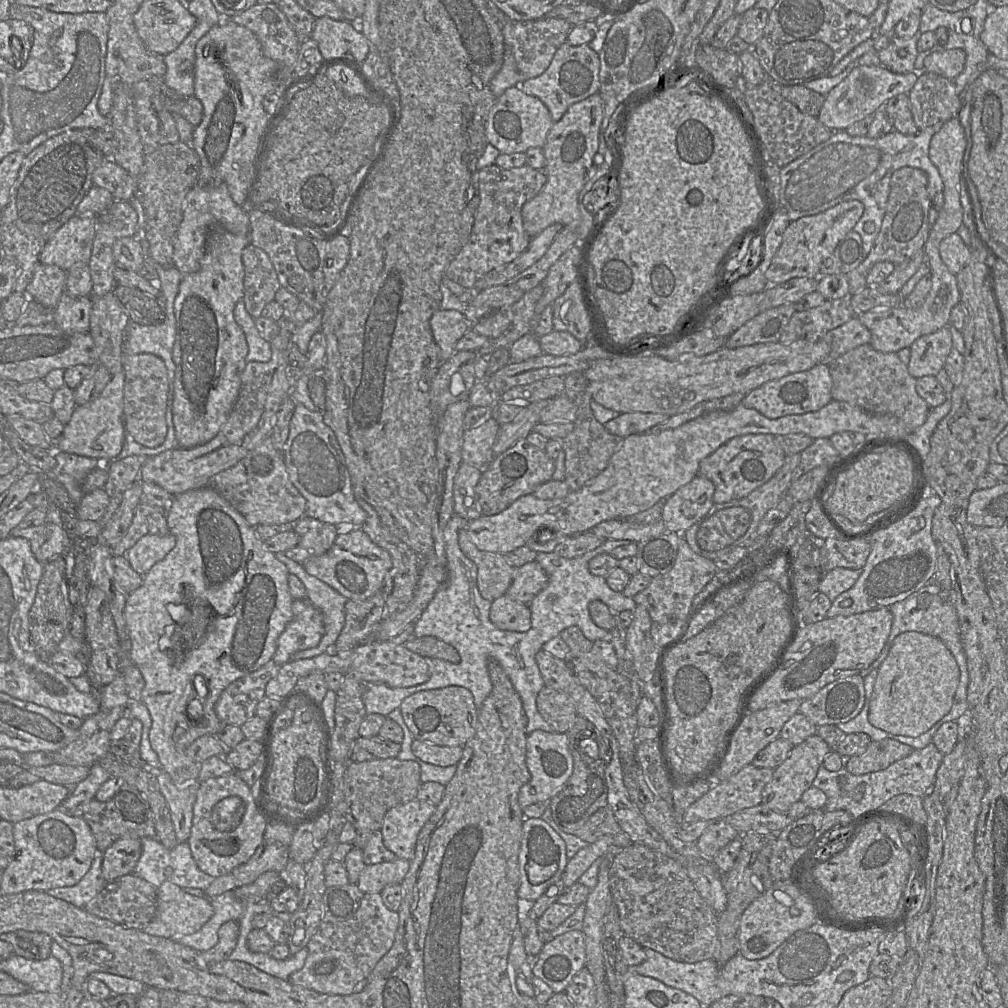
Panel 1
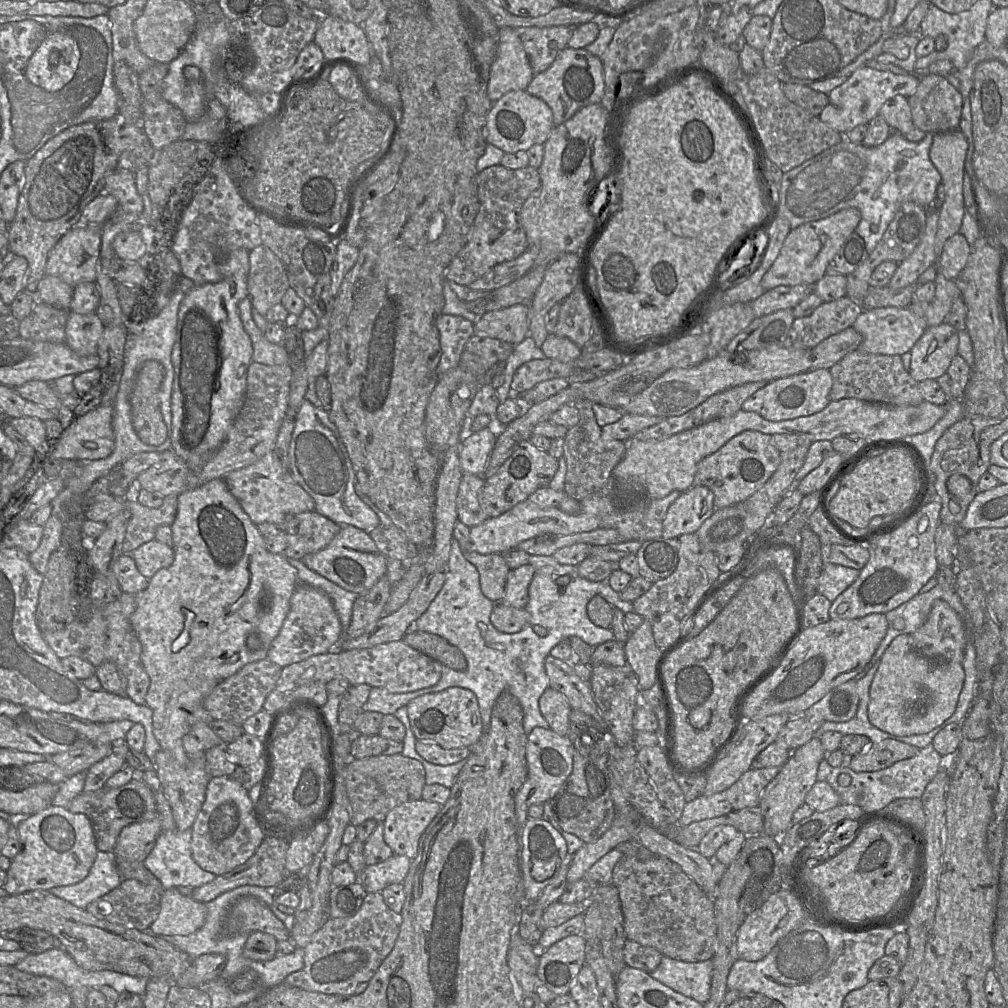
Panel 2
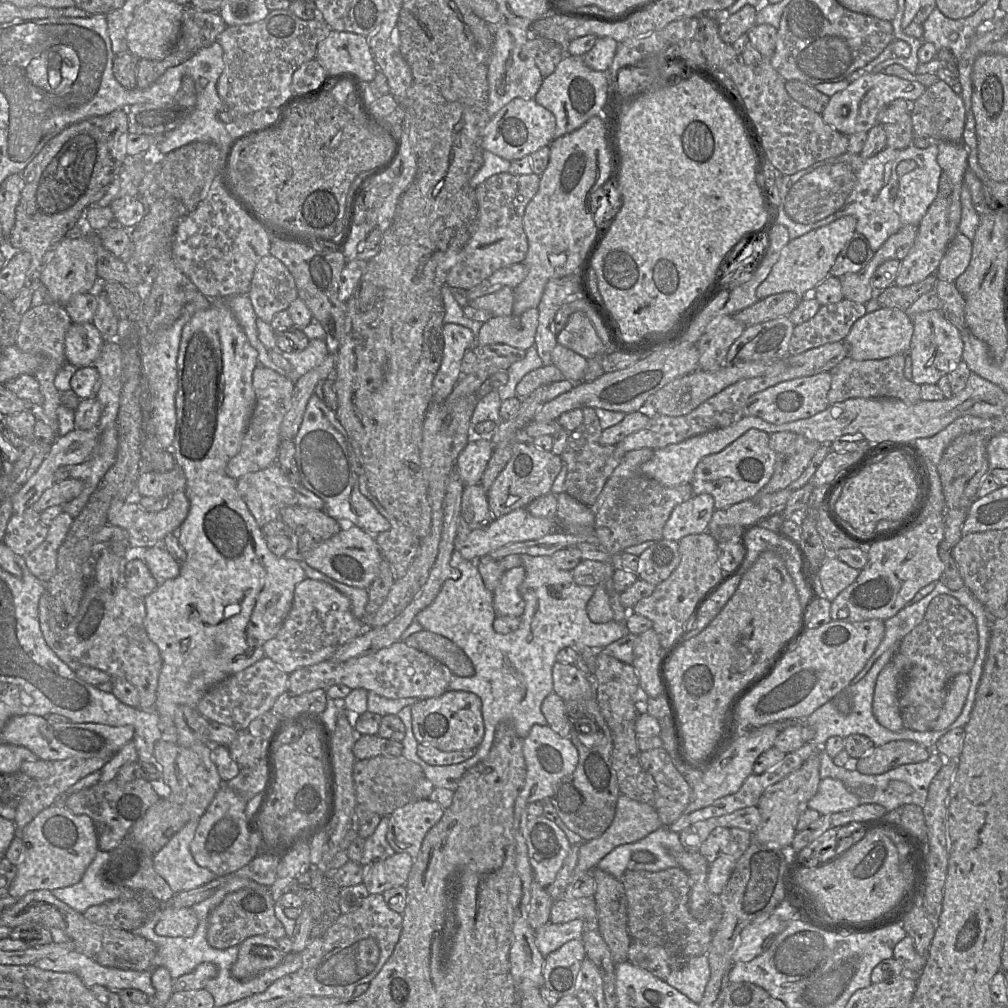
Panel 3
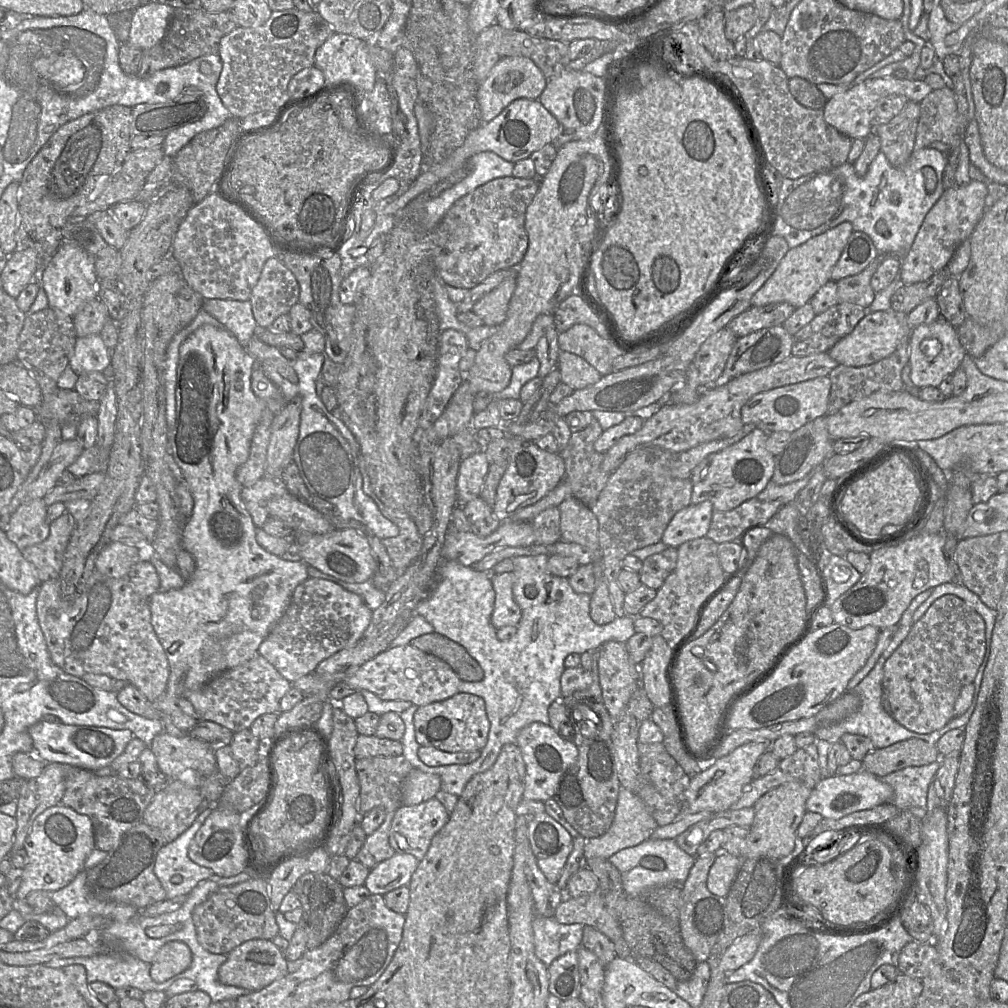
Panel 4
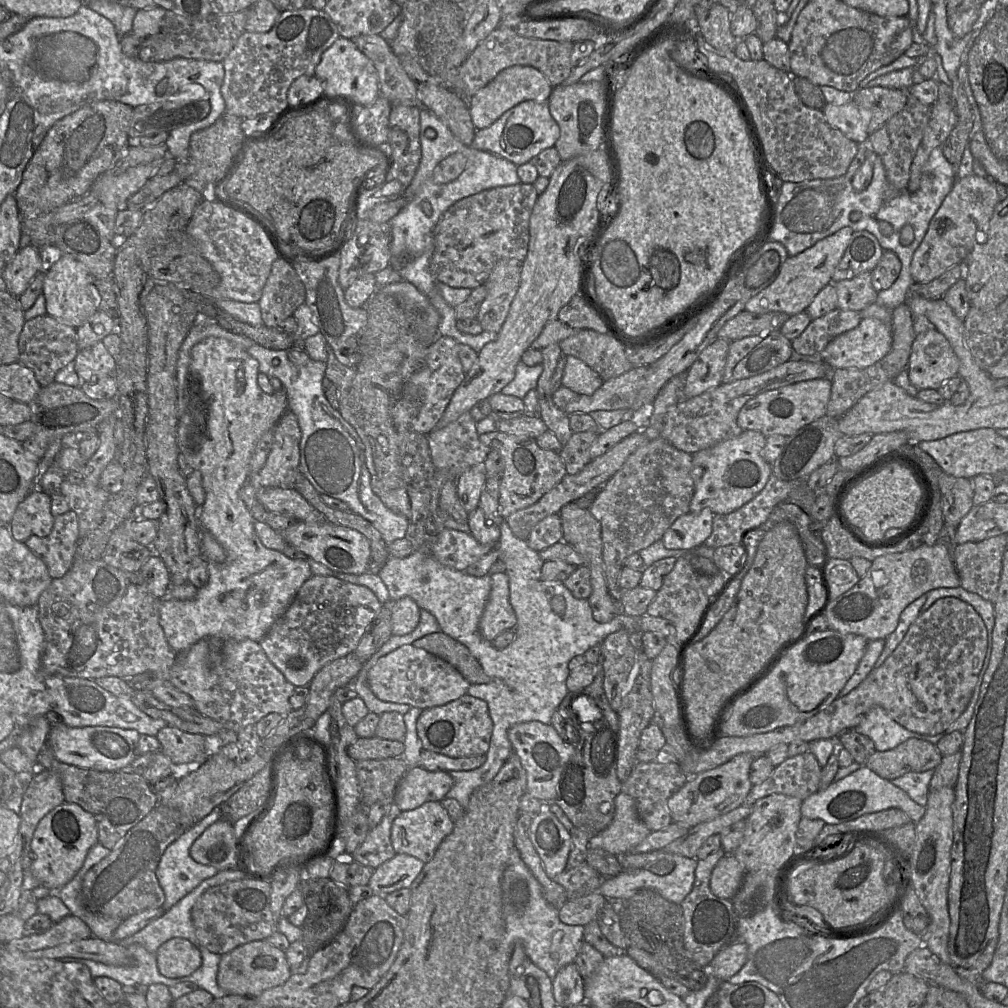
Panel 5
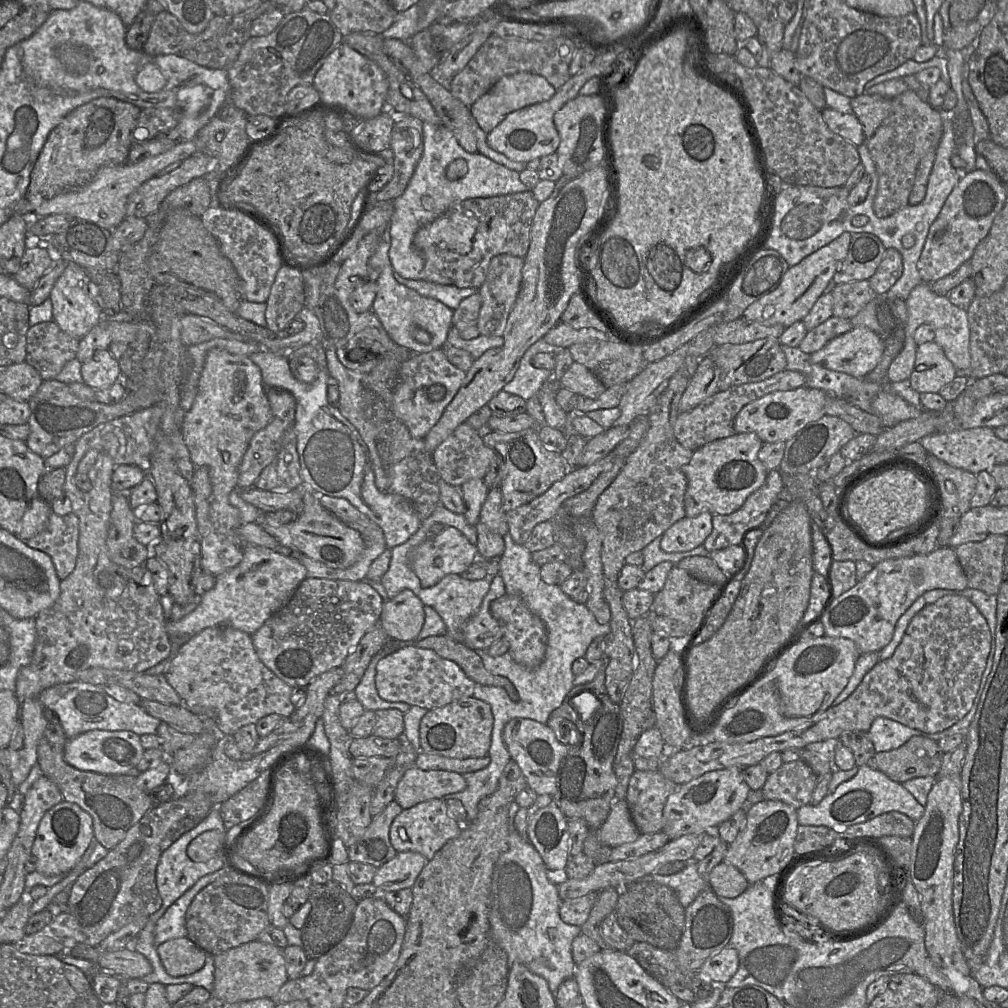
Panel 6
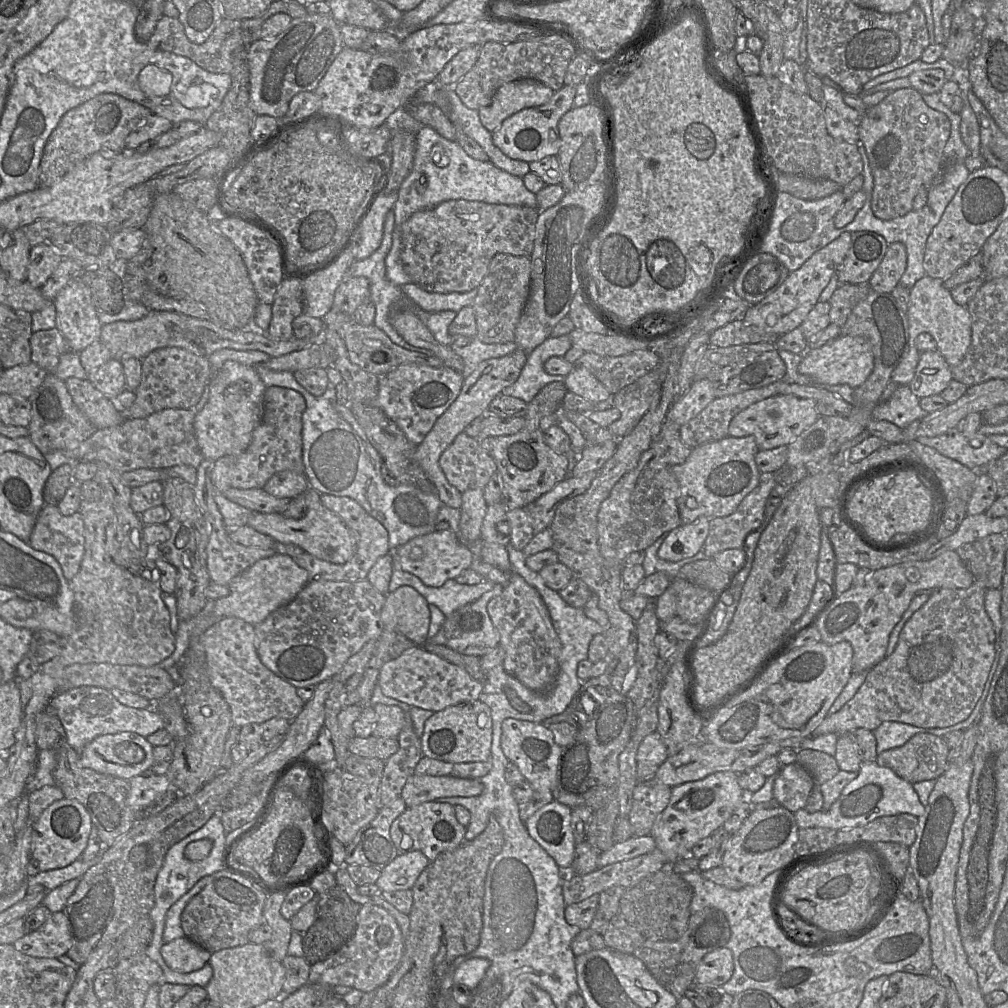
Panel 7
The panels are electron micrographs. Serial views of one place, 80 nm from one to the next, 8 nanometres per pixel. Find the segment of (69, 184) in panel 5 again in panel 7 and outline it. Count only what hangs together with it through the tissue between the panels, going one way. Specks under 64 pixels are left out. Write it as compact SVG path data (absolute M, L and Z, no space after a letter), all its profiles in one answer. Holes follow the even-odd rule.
M104 93L68 111L49 136L39 167L39 186L49 187L98 152L126 151L126 138L153 113L117 94Z

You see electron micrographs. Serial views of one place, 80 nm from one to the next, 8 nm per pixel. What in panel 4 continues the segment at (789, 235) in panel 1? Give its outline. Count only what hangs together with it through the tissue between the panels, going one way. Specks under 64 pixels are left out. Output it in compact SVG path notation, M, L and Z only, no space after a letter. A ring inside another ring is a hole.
M842 222L826 232L810 238L800 246L790 248L765 284L753 295L751 306L761 307L787 302L794 308L809 303L817 291L831 280L831 272L853 233L850 222Z

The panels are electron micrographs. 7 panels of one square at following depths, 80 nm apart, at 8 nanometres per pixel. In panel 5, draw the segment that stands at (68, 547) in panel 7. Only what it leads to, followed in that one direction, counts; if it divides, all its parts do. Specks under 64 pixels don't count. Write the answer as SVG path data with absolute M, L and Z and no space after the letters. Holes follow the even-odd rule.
M69 510L54 517L49 535L31 536L24 544L43 560L52 579L61 578L73 564L78 533L77 515Z

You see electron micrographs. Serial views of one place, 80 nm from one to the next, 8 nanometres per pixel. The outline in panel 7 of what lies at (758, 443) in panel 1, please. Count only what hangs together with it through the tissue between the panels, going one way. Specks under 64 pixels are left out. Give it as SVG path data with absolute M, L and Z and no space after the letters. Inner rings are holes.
M754 436L731 437L702 444L692 449L687 460L672 468L680 486L678 508L682 524L695 522L699 517L726 517L734 513L744 499L759 483L760 472L755 463L759 451Z

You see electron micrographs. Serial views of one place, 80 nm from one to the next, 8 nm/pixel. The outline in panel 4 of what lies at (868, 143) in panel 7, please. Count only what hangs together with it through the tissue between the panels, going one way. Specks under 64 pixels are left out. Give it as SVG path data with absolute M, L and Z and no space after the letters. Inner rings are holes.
M908 101L902 111L887 124L874 127L889 163L896 168L907 164L914 151L917 126L920 118L920 104Z

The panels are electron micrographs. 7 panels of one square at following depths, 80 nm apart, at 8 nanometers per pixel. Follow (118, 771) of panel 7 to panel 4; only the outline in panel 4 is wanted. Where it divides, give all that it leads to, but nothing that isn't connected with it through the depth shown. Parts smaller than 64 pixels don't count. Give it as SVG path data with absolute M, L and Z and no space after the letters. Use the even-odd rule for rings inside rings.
M40 720L28 730L34 747L34 753L45 763L69 764L81 769L96 771L110 766L134 738L128 729L115 730L107 727L68 725L62 722Z

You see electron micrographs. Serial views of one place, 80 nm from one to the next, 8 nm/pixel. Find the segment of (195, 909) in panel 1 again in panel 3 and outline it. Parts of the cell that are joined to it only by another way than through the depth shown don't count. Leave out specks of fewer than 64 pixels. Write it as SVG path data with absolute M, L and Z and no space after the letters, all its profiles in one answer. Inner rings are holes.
M168 903L162 905L161 919L154 927L159 936L191 937L198 926L198 919L191 908L175 908Z

